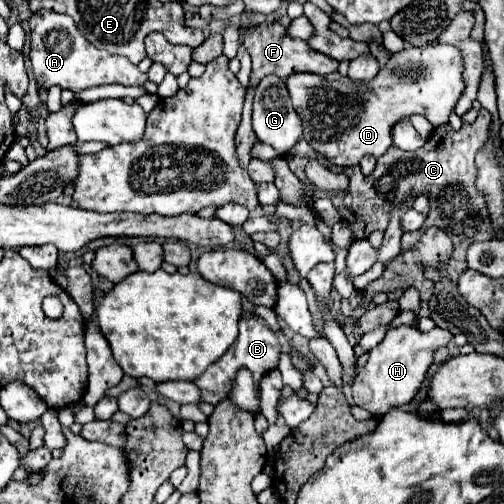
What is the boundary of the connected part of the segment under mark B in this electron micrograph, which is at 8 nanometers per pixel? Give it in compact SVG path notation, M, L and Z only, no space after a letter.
M244 316L240 318L238 322L240 326L240 334L236 338L236 342L214 362L210 364L210 368L206 368L206 372L202 376L198 376L198 380L192 380L200 392L202 392L202 400L200 402L206 402L206 404L220 404L222 400L228 398L232 386L234 386L234 380L236 380L236 372L246 368L252 372L252 378L254 378L254 384L260 386L260 380L278 368L278 360L280 360L280 352L282 352L282 346L276 338L276 334L270 330L270 326L266 322L260 322L256 320L254 316Z

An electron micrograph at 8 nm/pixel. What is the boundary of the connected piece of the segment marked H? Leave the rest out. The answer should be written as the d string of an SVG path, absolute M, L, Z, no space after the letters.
M398 326L388 330L386 338L368 352L366 366L352 380L352 398L354 404L368 410L374 418L382 418L390 408L410 404L418 394L428 368L432 366L434 350L446 346L452 340L452 332L434 328L424 334L414 326Z

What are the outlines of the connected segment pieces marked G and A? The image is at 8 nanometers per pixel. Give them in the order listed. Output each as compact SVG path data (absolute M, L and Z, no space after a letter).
M266 76L254 94L254 112L252 112L252 126L254 132L258 136L260 142L270 144L272 148L276 148L282 156L298 142L298 138L302 136L302 122L300 116L296 114L294 106L290 104L290 96L286 90L286 82L278 76Z
M34 12L28 20L30 26L30 62L34 70L34 78L40 88L60 86L72 92L80 92L90 86L100 84L122 84L122 86L142 86L148 80L148 74L140 72L136 64L126 60L124 56L110 54L106 50L94 48L84 36L78 32L78 26L70 16L58 12Z

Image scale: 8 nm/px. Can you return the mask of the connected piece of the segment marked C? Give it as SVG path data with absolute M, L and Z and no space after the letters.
M480 110L478 118L472 124L464 124L460 130L452 130L452 126L438 126L430 140L414 150L404 152L396 146L392 146L384 156L378 158L374 172L364 178L364 182L358 186L358 190L348 188L342 192L342 202L338 202L338 210L342 220L350 224L350 210L364 220L366 234L372 230L386 230L388 218L394 206L402 204L410 194L426 194L430 200L430 214L424 222L424 228L418 232L408 232L402 236L402 250L414 248L418 238L430 228L436 226L444 230L452 242L454 252L450 260L450 268L446 268L446 276L454 282L468 268L466 261L466 248L478 240L492 240L494 228L490 228L490 216L486 216L486 200L482 200L482 194L474 188L476 178L476 154L488 140L488 126L490 126L490 112Z

